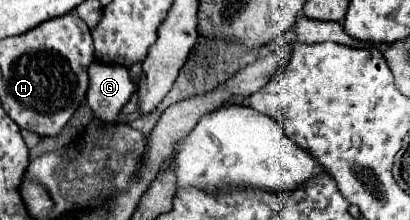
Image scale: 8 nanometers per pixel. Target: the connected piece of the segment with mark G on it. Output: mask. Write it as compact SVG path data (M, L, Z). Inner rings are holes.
M93 61L89 67L87 105L103 121L113 123L125 103L133 97L137 85L123 65L105 65Z

